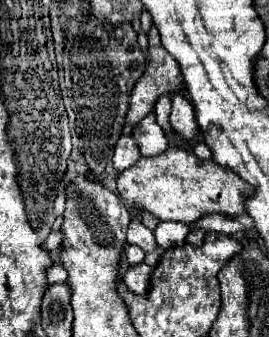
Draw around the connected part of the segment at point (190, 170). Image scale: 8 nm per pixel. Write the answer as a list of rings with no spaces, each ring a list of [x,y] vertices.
[[[169,148],[153,158],[139,158],[131,168],[117,178],[119,196],[127,204],[141,204],[159,220],[191,224],[205,214],[219,212],[227,216],[237,216],[245,212],[245,196],[251,188],[231,170],[217,166],[213,160],[201,162],[193,152]]]

